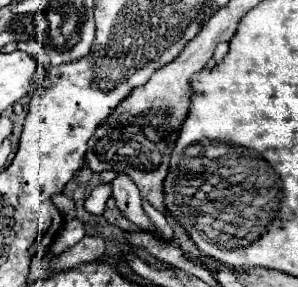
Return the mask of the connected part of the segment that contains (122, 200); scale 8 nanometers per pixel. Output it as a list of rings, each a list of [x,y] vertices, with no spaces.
[[[118,174],[112,180],[112,196],[116,198],[118,208],[122,210],[122,214],[134,222],[136,226],[140,226],[146,232],[154,232],[154,224],[148,220],[148,216],[142,210],[142,196],[136,188],[136,184],[132,182],[132,178],[128,178],[126,174]]]

